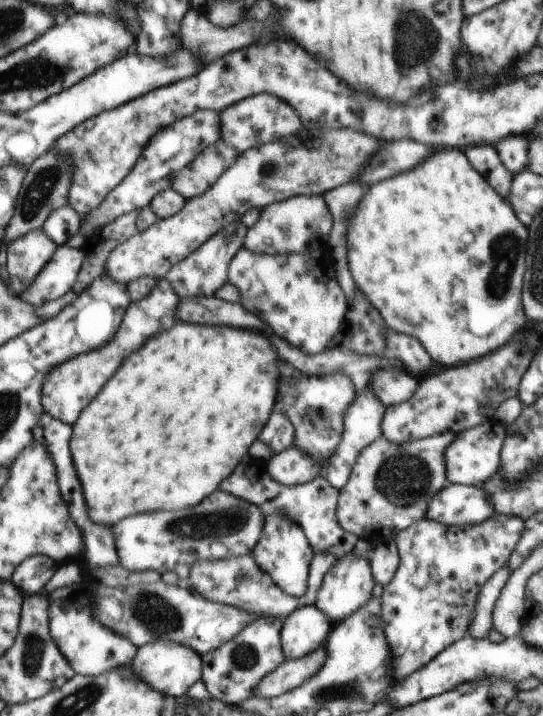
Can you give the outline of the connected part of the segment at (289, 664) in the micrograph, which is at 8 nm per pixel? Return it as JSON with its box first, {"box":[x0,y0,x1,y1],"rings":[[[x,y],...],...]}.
{"box":[253,646,327,698],"rings":[[[320,646],[302,658],[286,659],[282,664],[278,665],[276,670],[273,670],[265,677],[262,677],[262,680],[259,680],[253,696],[272,698],[283,695],[292,689],[298,688],[322,668],[323,662],[325,661],[325,656],[327,655],[326,652],[327,648]]]}

